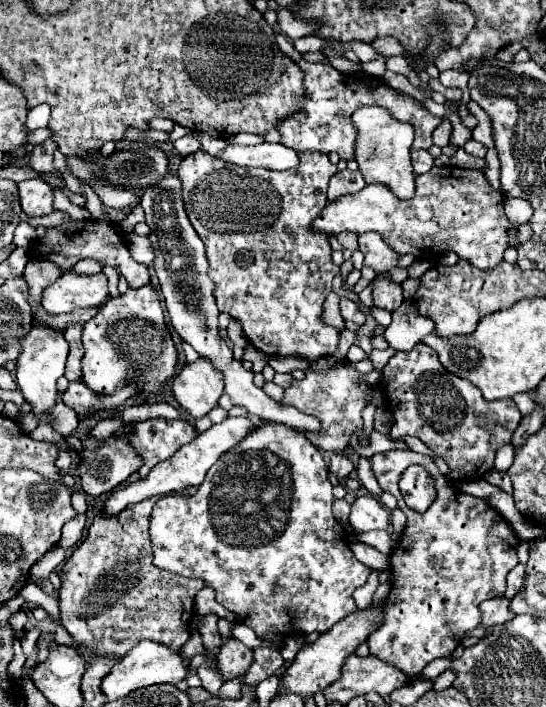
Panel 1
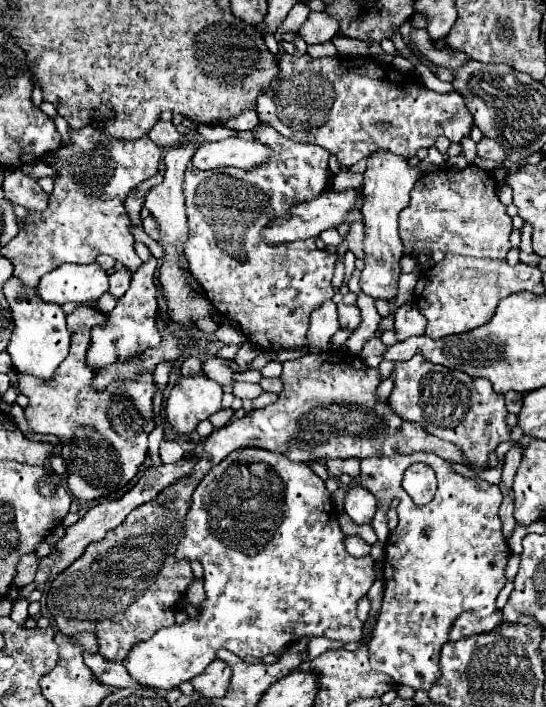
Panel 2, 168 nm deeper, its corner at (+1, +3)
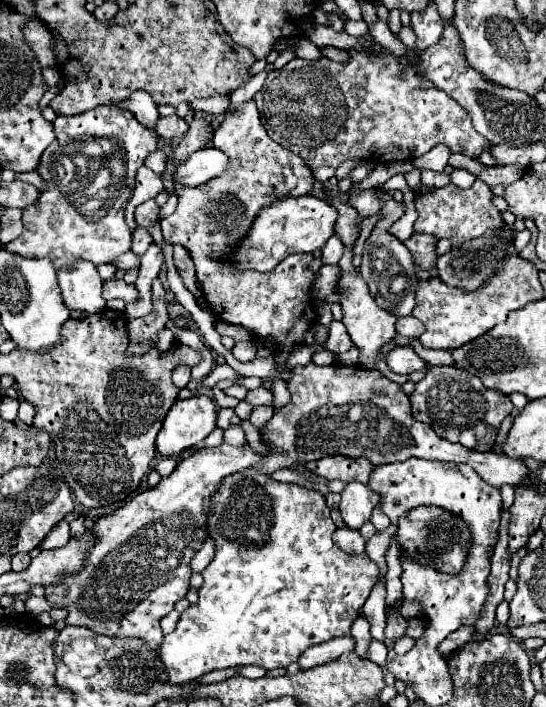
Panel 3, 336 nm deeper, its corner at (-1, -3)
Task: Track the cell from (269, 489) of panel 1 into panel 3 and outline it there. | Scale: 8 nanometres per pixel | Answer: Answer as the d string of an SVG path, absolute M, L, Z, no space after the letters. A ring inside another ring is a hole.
M241 471L223 481L223 487L211 497L207 529L217 551L215 559L203 571L205 581L199 589L199 601L181 613L175 631L165 635L159 647L169 683L175 685L227 667L287 667L297 661L305 649L347 635L379 579L379 567L375 567L365 553L347 555L331 541L335 523L329 517L329 507L321 493L273 481L259 471Z

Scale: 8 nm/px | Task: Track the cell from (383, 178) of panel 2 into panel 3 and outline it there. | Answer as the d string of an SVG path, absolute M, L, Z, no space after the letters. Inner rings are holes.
M381 193L381 199L383 199L383 211L381 215L385 217L383 221L379 221L371 233L371 237L367 239L365 243L365 251L363 251L363 263L359 267L361 275L367 279L369 283L369 289L371 289L371 297L375 299L375 303L393 313L393 315L411 315L413 309L415 309L415 291L417 291L417 267L413 265L413 259L411 259L411 253L407 251L407 247L397 239L393 237L387 229L393 225L393 221L397 221L401 215L403 215L403 203L395 203L393 197L389 193ZM389 263L397 263L401 265L401 269L405 271L405 275L395 275L395 277L389 277L387 273L387 267Z

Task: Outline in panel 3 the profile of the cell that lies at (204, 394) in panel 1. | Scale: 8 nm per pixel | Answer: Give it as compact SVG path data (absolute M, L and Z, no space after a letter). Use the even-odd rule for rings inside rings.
M205 395L175 401L155 439L157 451L163 457L177 457L203 441L215 429L215 419L217 405Z

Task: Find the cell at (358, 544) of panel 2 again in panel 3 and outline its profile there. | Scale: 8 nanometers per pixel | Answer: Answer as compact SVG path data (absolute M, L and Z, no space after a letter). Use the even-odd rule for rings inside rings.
M339 527L333 533L333 543L339 545L345 553L363 553L365 551L365 539L359 535L359 531L349 527Z

